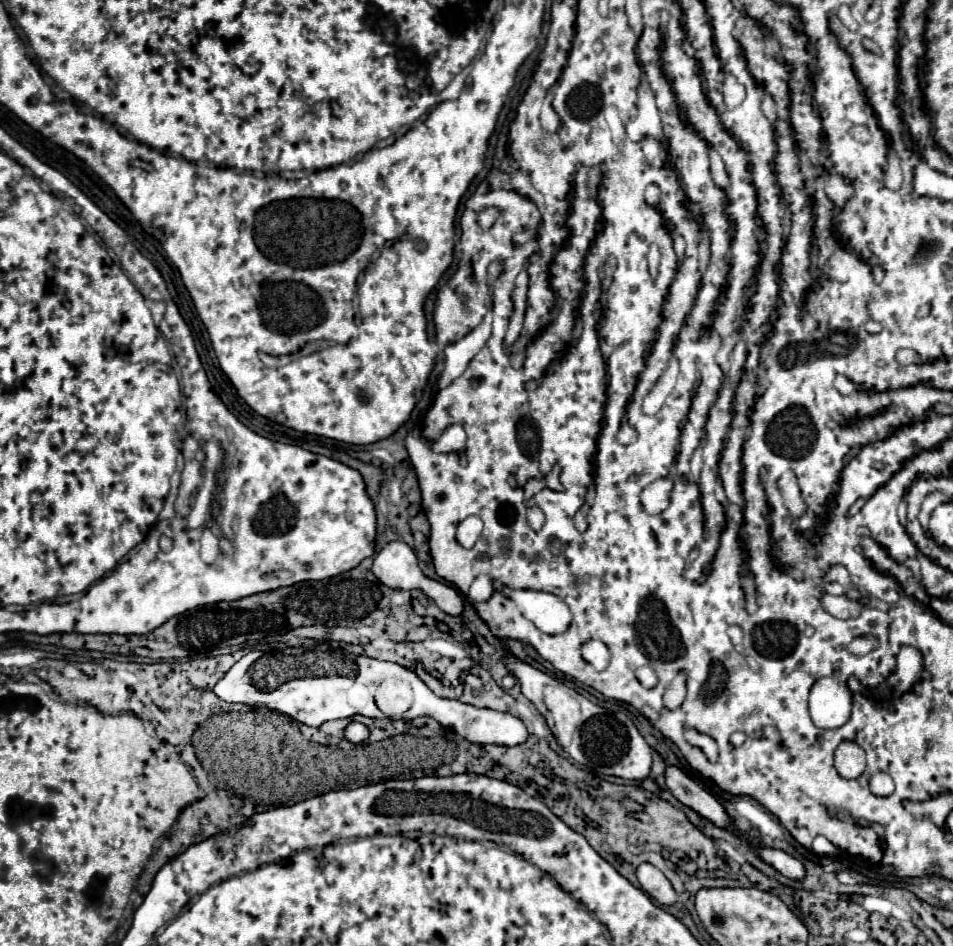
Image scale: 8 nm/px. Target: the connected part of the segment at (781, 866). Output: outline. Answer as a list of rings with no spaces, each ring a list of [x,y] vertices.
[[[767,849],[767,861],[771,867],[775,867],[779,873],[783,873],[789,879],[803,879],[805,877],[805,867],[801,861],[797,861],[795,857],[791,857],[785,851],[777,851],[777,849]]]

